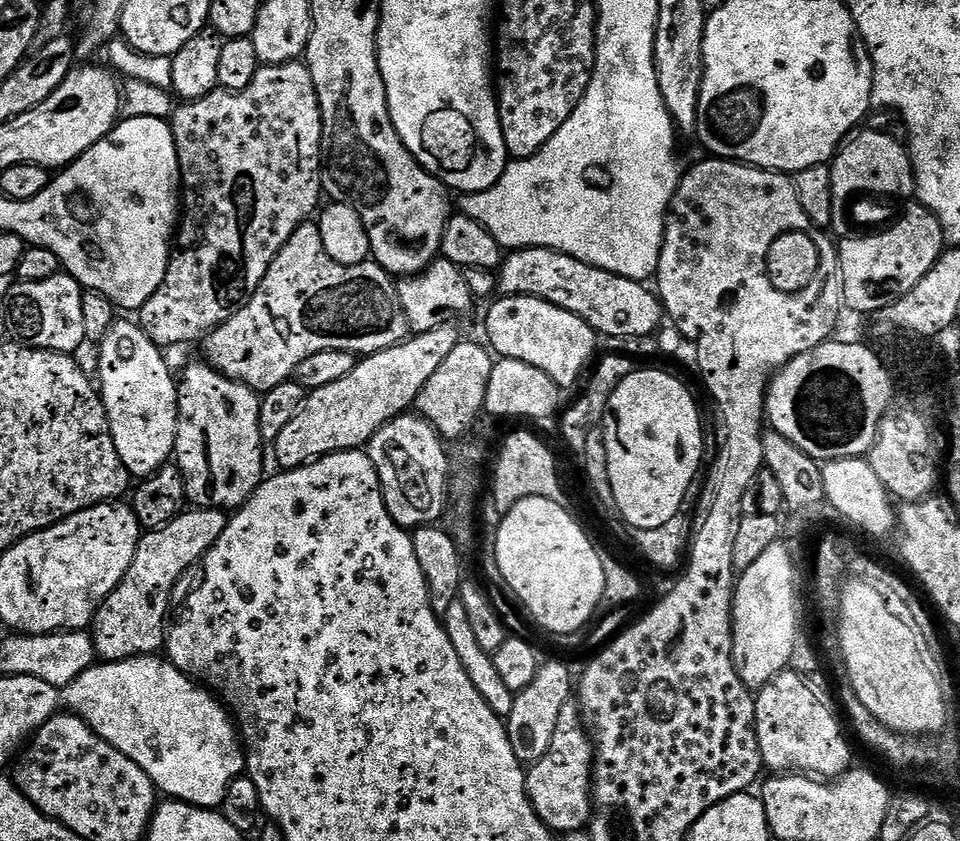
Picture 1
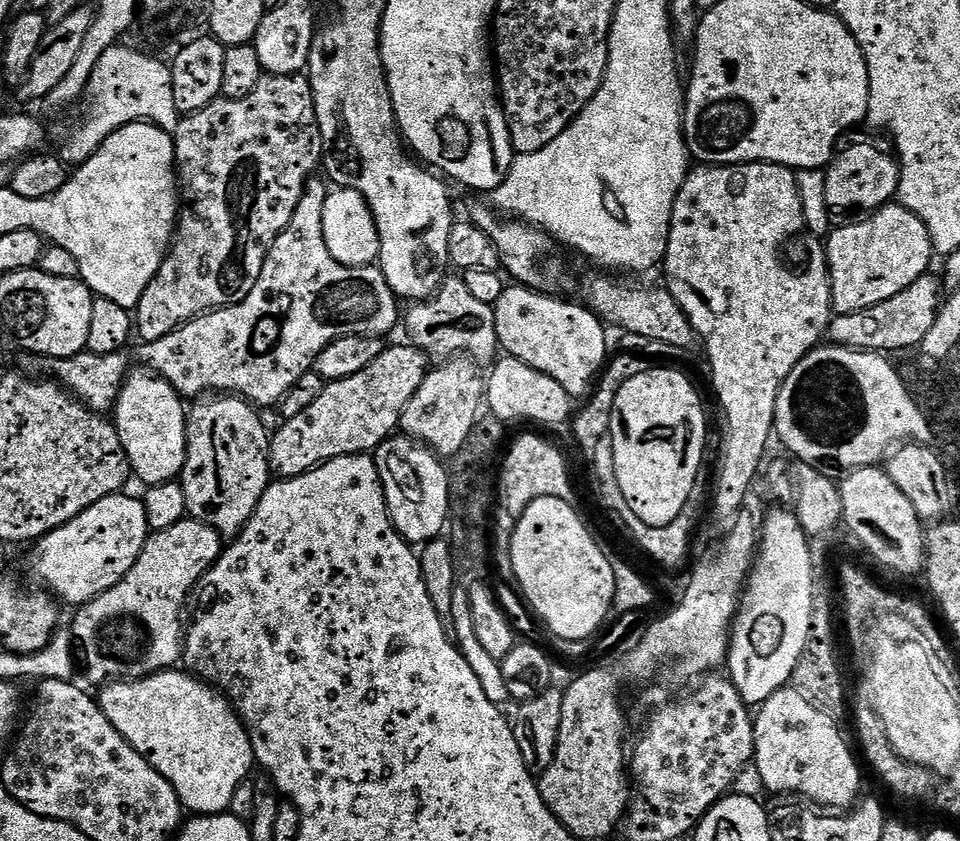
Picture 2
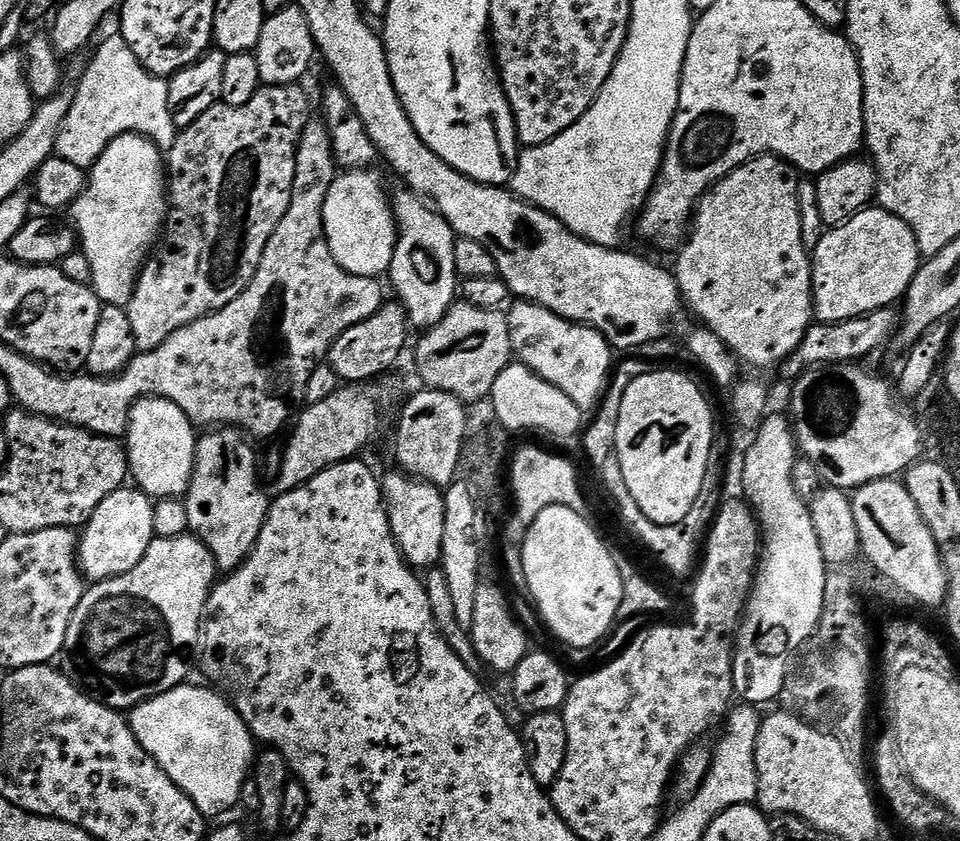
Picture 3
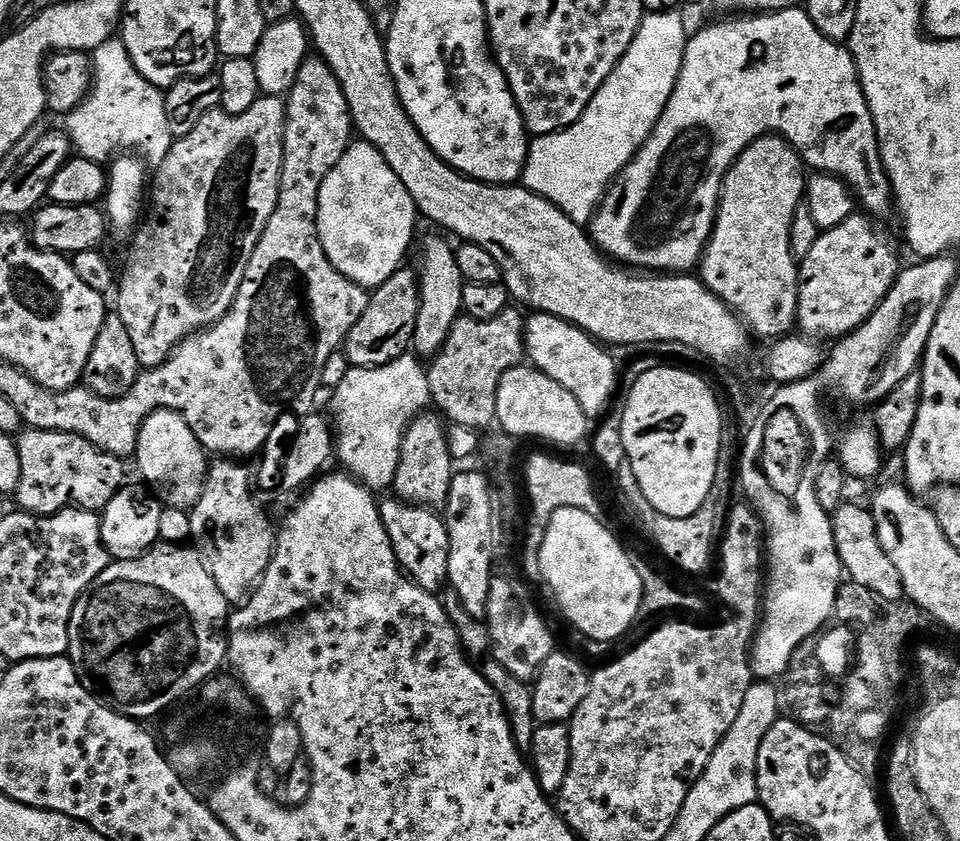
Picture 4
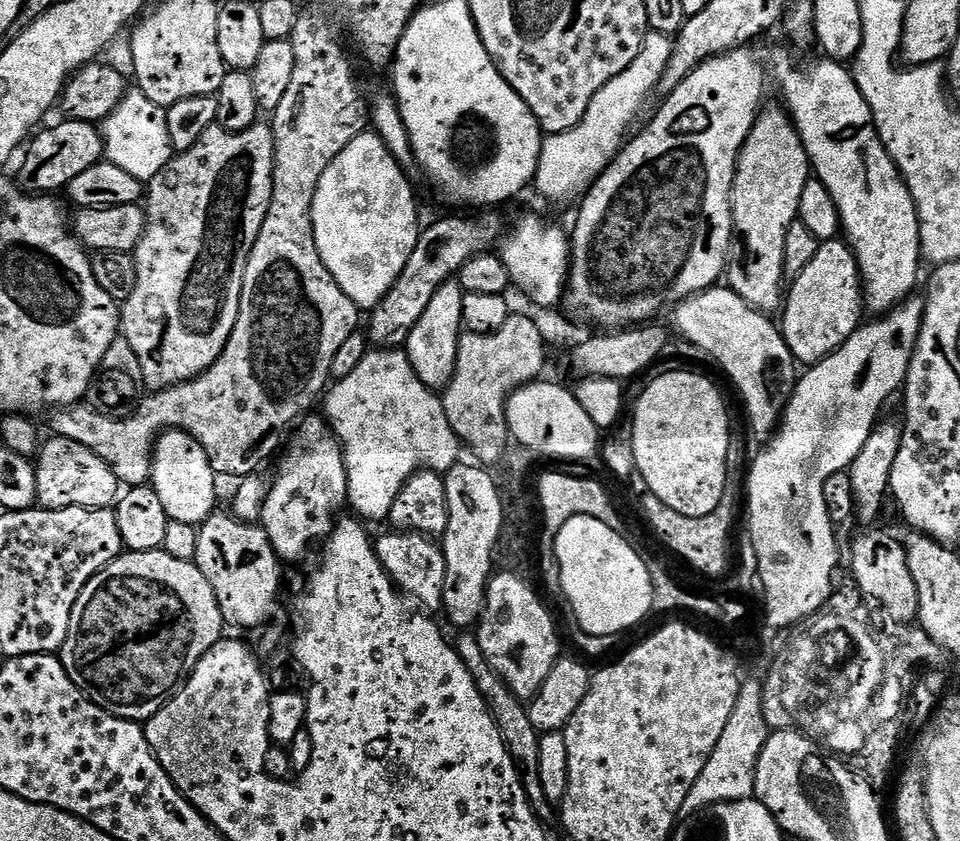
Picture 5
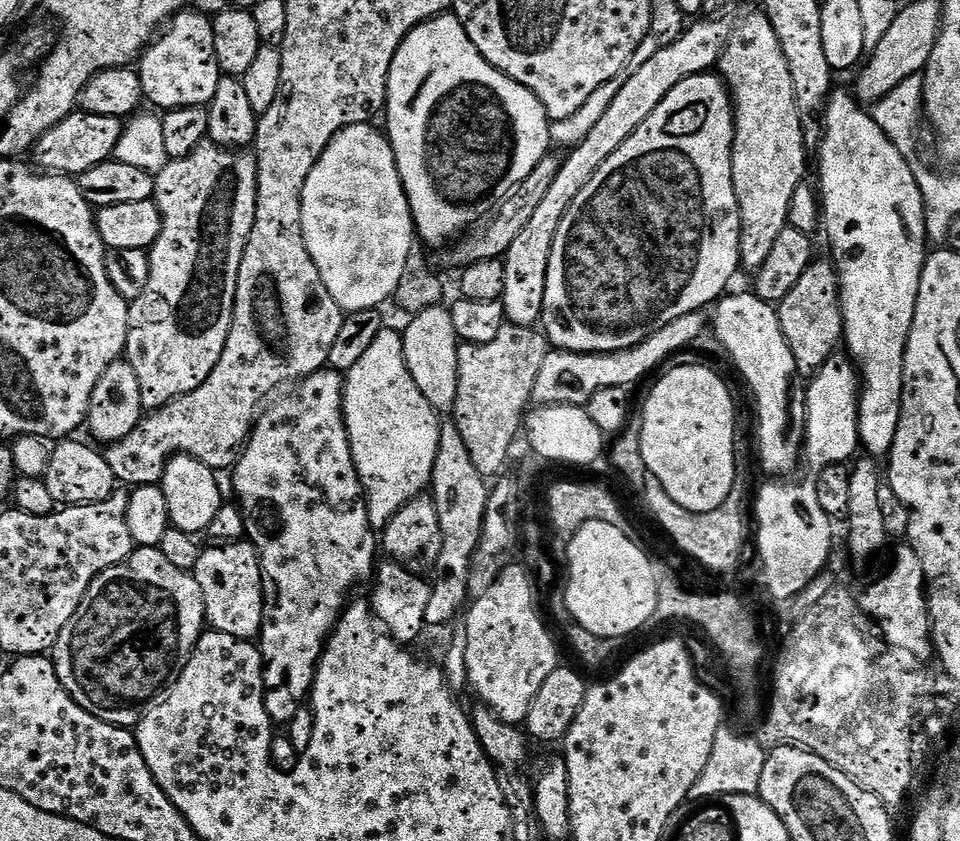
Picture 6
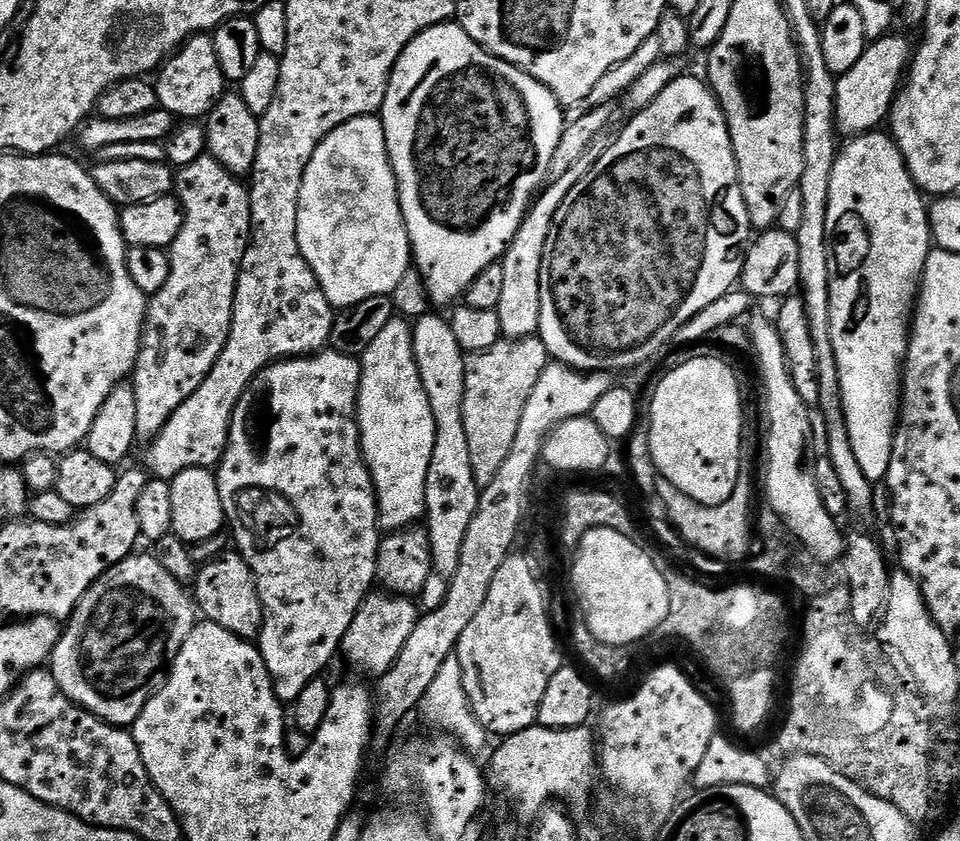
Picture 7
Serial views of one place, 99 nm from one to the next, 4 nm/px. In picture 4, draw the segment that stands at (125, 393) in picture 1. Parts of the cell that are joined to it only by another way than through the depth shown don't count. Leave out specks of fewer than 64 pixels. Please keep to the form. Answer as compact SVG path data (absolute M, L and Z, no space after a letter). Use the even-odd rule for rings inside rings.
M168 408L151 412L144 419L138 434L134 463L140 467L140 472L144 475L143 483L150 486L161 505L185 510L191 510L198 502L204 489L204 477L208 474L209 465L205 450L198 442L194 430L190 430L184 419Z

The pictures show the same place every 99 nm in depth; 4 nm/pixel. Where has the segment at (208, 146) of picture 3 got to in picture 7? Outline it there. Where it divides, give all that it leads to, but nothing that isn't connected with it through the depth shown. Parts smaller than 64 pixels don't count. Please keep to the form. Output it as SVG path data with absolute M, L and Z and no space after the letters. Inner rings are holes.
M209 154L198 157L194 162L190 162L190 166L179 169L175 173L174 195L180 202L180 209L184 211L184 221L182 222L182 230L178 230L178 238L174 238L171 248L167 249L170 274L166 278L166 286L162 290L158 290L155 296L148 300L148 311L144 314L144 332L140 335L140 353L136 359L136 369L130 377L130 387L134 390L134 422L138 426L136 439L141 445L151 444L156 439L156 435L166 426L166 422L172 417L174 410L178 410L178 406L182 406L182 402L186 402L186 398L190 398L190 394L194 394L194 390L198 390L198 386L202 386L202 382L210 374L214 362L218 362L218 358L228 341L228 335L232 329L232 307L236 297L236 278L240 275L240 264L243 262L248 244L252 240L252 203L248 197L249 189L245 185L243 188L240 184L243 183L228 173Z

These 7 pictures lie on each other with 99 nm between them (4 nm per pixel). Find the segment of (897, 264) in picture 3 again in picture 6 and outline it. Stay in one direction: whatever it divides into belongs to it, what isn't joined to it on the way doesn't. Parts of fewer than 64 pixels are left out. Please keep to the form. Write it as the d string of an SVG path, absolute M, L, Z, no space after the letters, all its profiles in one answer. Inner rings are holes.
M813 259L807 270L802 274L802 278L798 278L798 282L794 282L794 290L790 290L790 294L786 294L786 298L778 301L778 311L782 334L794 354L797 373L801 377L805 376L805 378L815 376L823 364L829 363L835 357L832 355L835 354L836 347L841 347L844 335L844 315L840 309L840 279L836 273L836 266L831 259Z

